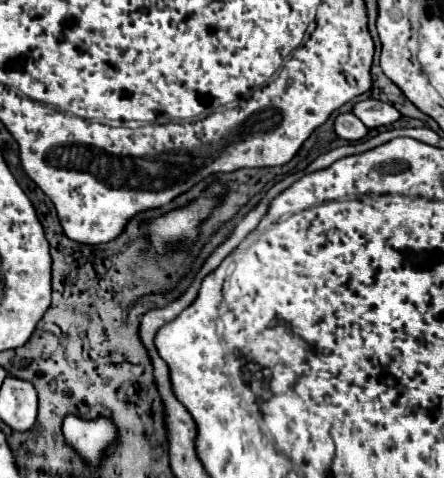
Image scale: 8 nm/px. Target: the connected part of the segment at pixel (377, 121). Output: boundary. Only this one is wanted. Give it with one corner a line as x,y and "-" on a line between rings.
366,99
366,101
358,101
352,107
352,113
366,125
366,127
382,127
382,125
390,125
394,123
400,113
396,113
396,109
392,109
392,105
376,101
376,99

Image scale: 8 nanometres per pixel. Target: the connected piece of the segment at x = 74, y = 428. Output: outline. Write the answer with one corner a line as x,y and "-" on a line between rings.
68,415
64,419
62,431
68,445
72,445
82,457
84,453
96,453
96,449
100,449
100,457
102,457
106,447
116,439
114,425
104,417
96,421
82,421
80,417

